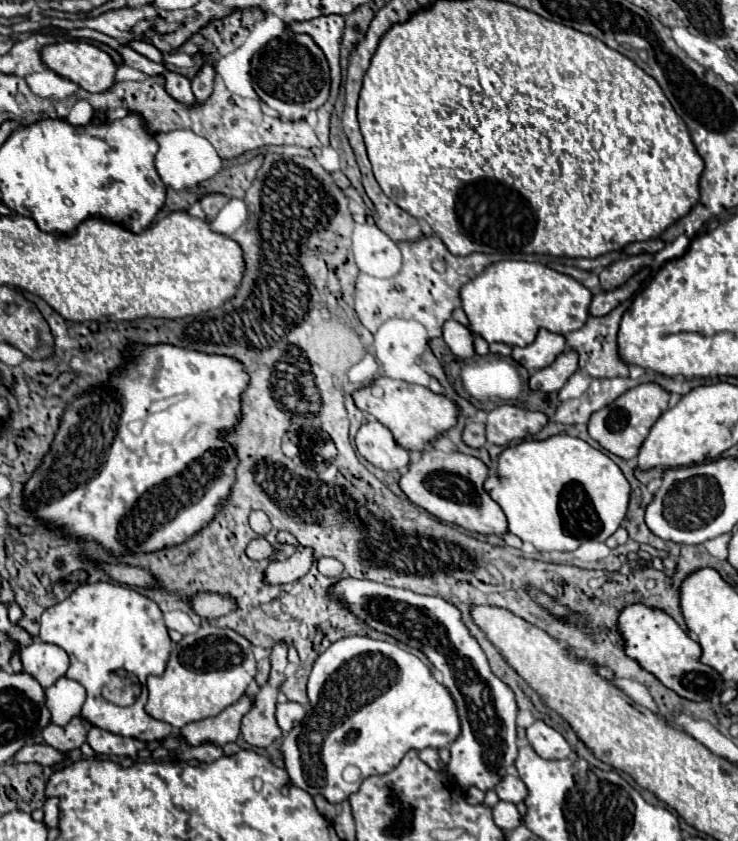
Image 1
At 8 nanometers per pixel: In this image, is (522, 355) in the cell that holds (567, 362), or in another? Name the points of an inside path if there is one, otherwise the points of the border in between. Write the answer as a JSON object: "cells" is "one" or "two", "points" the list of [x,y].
{"cells":"two","points":[[529,373],[551,366],[557,359],[557,356],[569,348]]}

